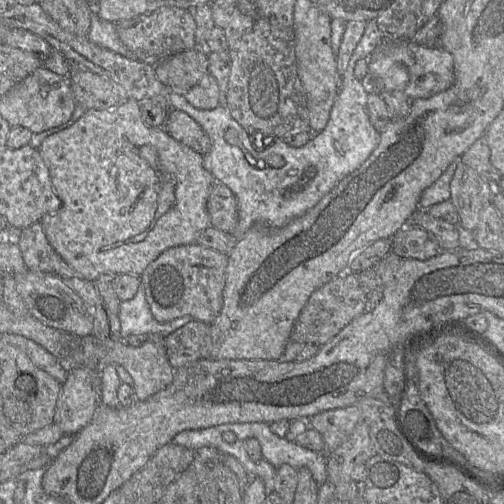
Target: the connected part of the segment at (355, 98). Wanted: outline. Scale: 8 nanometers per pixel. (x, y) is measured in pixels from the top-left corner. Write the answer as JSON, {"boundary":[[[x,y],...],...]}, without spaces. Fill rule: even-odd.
{"boundary":[[[375,20],[366,23],[365,31],[340,80],[327,125],[318,134],[313,134],[302,147],[289,146],[283,139],[253,139],[231,116],[225,104],[212,110],[203,110],[192,106],[180,92],[170,91],[167,94],[170,108],[189,115],[211,140],[211,149],[203,156],[203,167],[236,197],[238,220],[232,234],[236,240],[255,224],[280,228],[303,215],[343,178],[358,169],[378,146],[380,132],[371,124],[367,112],[370,88],[356,78],[354,68],[359,59],[370,57],[383,36]]]}

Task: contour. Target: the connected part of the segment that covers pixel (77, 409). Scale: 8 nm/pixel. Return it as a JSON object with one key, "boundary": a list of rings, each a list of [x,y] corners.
{"boundary":[[[75,368],[68,371],[67,377],[61,386],[56,402],[53,424],[57,425],[64,435],[74,435],[83,428],[92,418],[99,403],[99,371],[90,368]]]}

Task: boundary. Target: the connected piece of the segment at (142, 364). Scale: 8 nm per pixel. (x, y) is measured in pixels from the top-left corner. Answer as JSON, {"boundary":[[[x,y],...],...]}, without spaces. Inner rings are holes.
{"boundary":[[[124,340],[117,342],[98,342],[97,366],[102,368],[107,364],[123,367],[132,378],[134,399],[144,401],[153,394],[167,387],[172,381],[173,368],[168,362],[165,348],[147,340],[141,346],[133,347]]]}

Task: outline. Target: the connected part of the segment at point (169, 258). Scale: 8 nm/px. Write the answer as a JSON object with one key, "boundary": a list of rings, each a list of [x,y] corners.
{"boundary":[[[198,244],[162,252],[140,276],[153,317],[167,322],[190,315],[194,320],[211,324],[222,307],[227,264],[228,254]]]}

